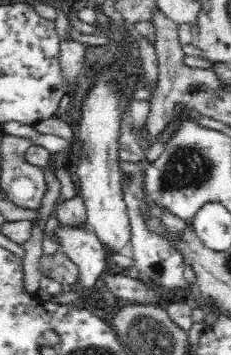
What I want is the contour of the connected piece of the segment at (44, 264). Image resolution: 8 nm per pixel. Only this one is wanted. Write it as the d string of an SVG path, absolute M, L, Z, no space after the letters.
M58 249L53 255L42 253L37 259L37 270L41 277L51 278L60 284L69 284L74 287L77 283L77 265L69 254Z

